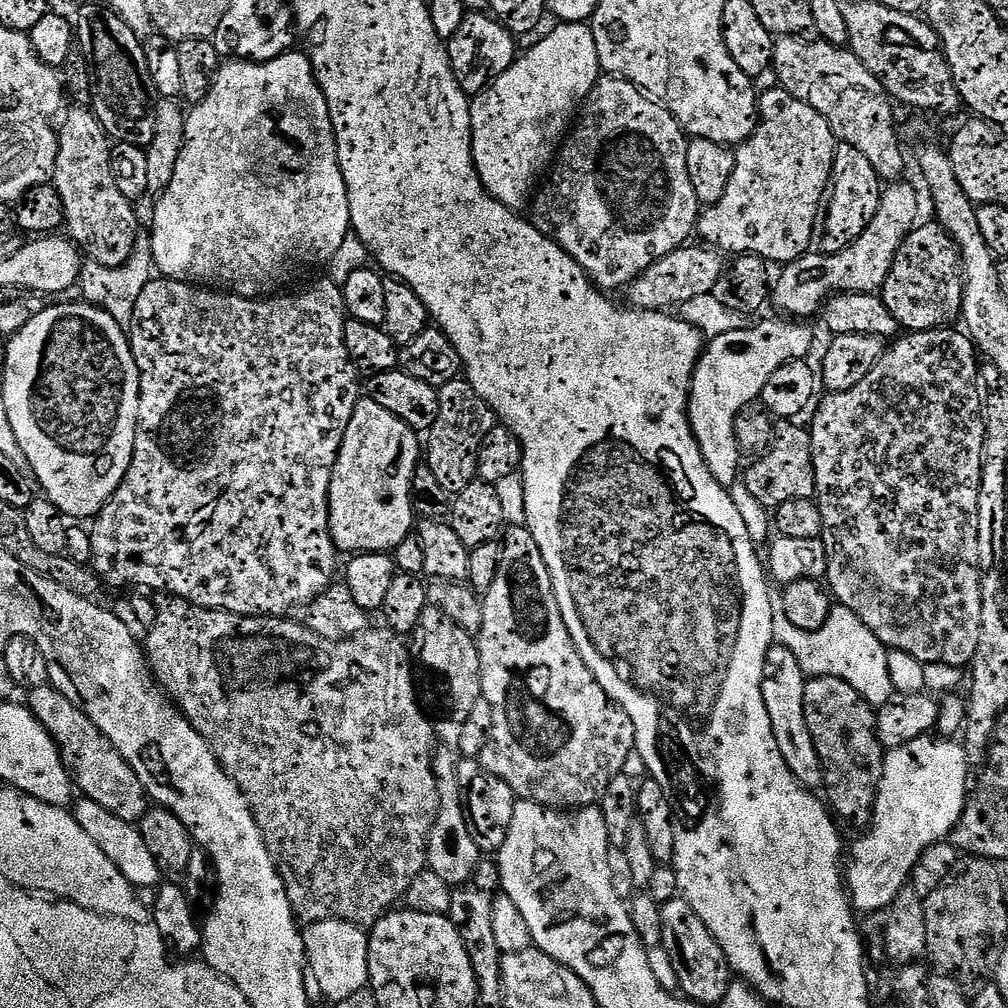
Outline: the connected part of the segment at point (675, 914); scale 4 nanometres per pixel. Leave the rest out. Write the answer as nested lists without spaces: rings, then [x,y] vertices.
[[[683,898],[664,900],[660,905],[662,914],[662,947],[670,954],[670,962],[674,962],[674,970],[678,973],[679,991],[685,992],[696,1004],[712,1004],[719,1006],[722,998],[726,998],[728,989],[733,987],[734,973],[728,964],[722,946],[706,930],[706,922],[694,914],[694,906]]]

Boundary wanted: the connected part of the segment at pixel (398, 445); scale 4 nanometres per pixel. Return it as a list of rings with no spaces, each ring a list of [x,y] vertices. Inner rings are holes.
[[[373,400],[357,402],[334,462],[328,495],[328,529],[341,553],[388,554],[409,536],[414,528],[412,479],[421,460],[421,437],[402,418],[394,418]]]

